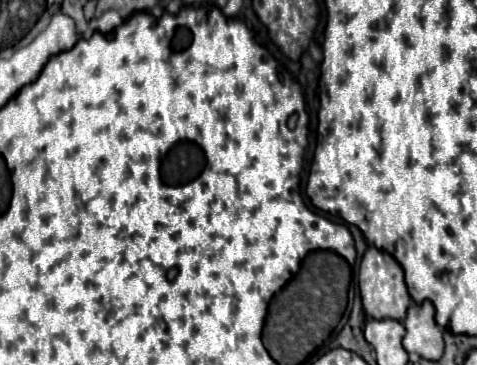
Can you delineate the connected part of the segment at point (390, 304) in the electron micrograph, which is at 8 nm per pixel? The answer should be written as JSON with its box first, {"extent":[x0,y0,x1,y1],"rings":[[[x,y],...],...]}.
{"extent":[359,246,411,320],"rings":[[[369,246],[363,254],[361,266],[359,266],[359,292],[363,300],[363,310],[371,318],[393,318],[393,320],[403,320],[407,306],[411,304],[411,296],[405,286],[403,270],[397,264],[397,260],[385,252],[381,252],[375,246]]]}

